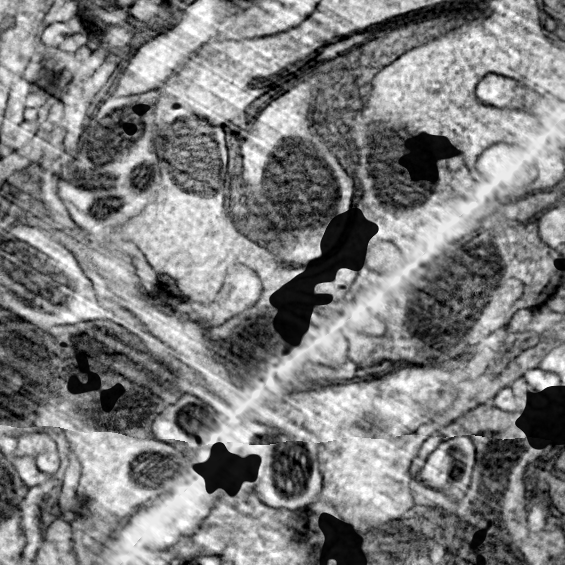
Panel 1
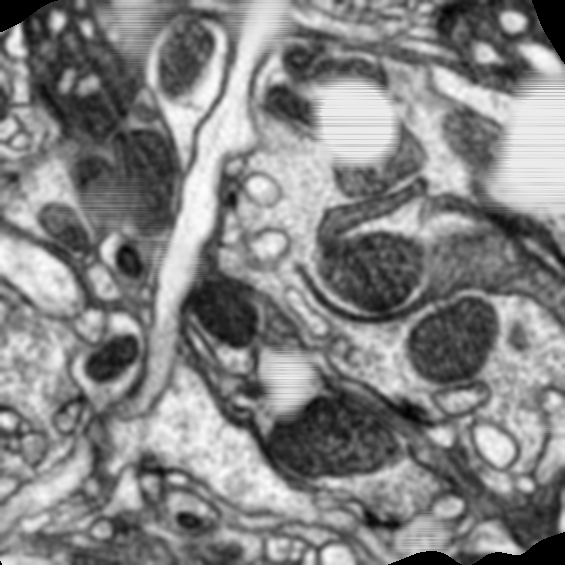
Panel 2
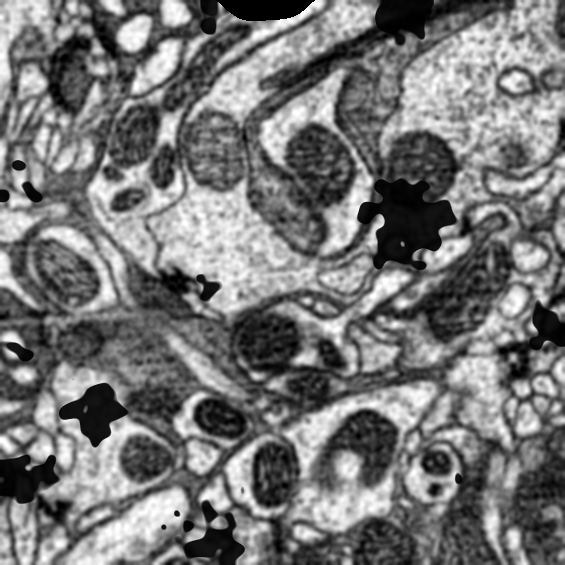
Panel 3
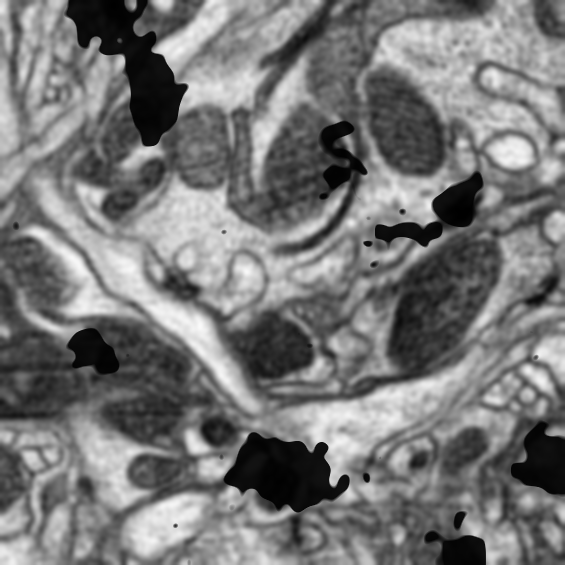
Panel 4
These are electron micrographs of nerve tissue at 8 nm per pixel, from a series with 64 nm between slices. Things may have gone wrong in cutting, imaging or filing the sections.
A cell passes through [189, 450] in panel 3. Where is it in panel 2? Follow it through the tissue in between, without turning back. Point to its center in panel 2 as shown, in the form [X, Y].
[101, 284]

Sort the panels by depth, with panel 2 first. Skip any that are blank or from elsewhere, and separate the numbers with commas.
2, 4, 1, 3

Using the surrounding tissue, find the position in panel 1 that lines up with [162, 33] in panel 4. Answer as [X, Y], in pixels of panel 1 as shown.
[144, 40]

